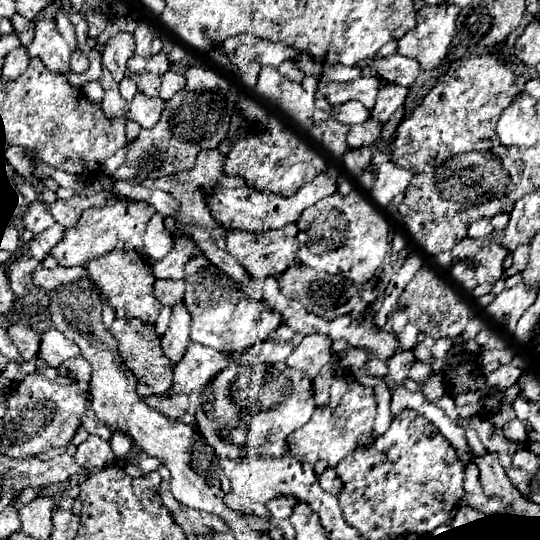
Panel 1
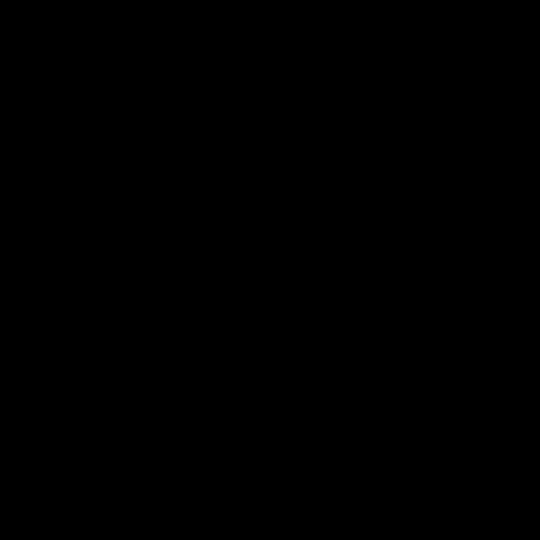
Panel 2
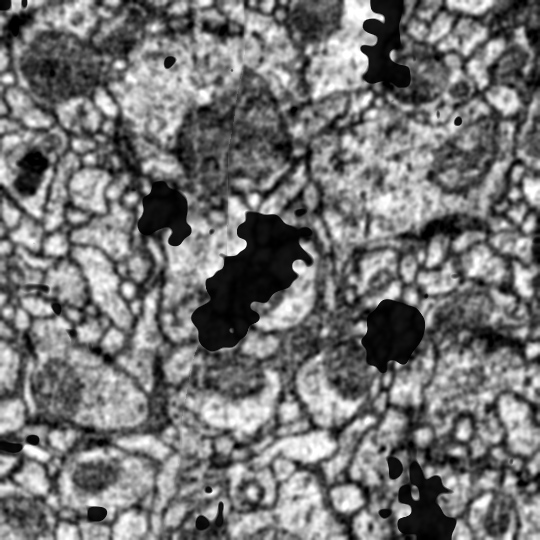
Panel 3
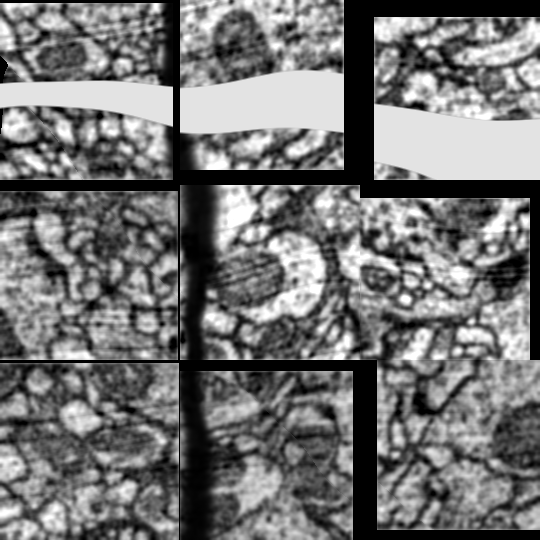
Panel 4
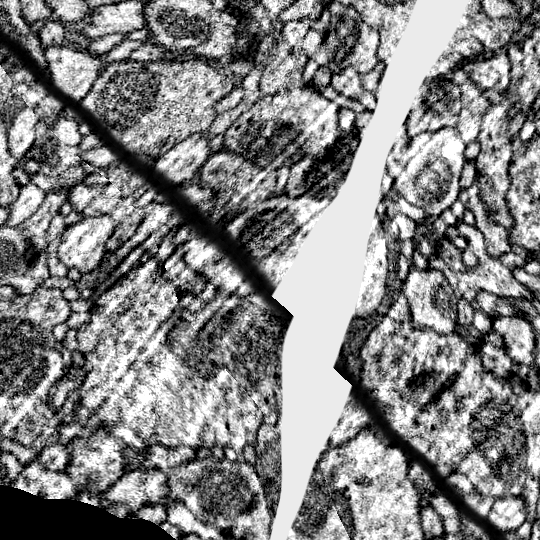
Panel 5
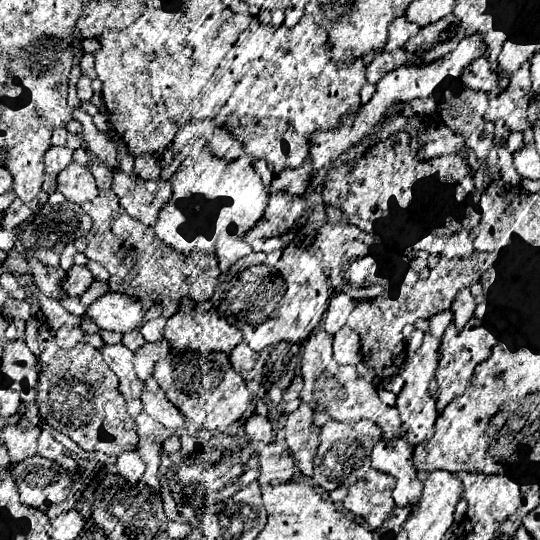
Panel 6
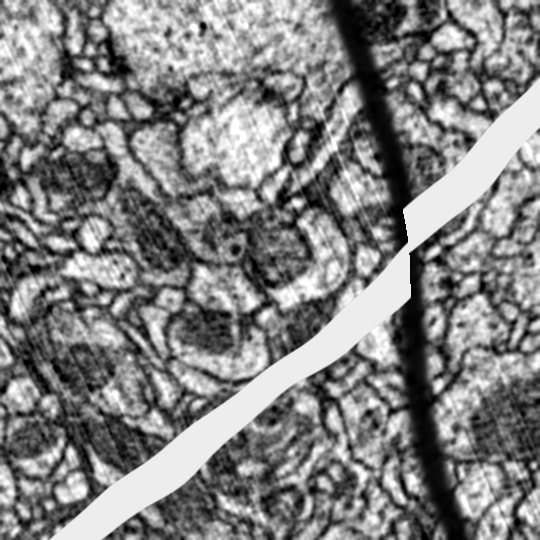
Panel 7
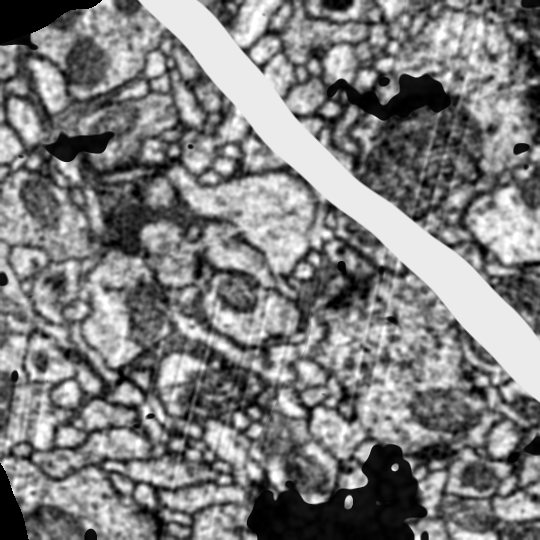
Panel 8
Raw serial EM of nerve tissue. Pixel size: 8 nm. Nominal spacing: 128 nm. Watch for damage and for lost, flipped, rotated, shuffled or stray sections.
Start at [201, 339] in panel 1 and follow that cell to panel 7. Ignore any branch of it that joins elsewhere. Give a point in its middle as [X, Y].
[232, 348]

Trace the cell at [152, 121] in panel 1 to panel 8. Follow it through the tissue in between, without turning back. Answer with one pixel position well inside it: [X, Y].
[339, 64]

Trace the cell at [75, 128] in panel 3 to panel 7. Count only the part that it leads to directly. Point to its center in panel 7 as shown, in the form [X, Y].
[27, 54]

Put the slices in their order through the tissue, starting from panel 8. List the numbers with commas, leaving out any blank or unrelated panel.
8, 3, 5, 4, 6, 7, 1

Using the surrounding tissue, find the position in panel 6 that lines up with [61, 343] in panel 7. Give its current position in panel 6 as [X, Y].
[55, 384]

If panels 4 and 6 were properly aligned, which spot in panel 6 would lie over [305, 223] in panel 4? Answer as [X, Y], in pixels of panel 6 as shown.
[307, 239]

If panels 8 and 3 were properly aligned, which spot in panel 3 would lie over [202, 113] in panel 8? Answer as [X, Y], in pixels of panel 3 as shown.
[74, 292]

